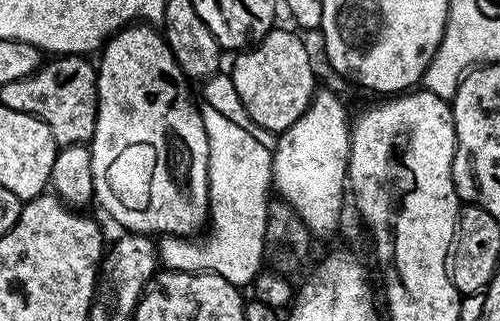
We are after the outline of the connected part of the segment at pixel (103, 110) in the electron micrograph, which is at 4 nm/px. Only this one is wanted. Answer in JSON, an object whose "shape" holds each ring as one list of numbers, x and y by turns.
{"shape":[[129,25,122,31,116,32,107,43,104,44,98,55,98,66,96,69,96,92,98,93,98,117,94,137,90,144,92,152,92,172,94,173,95,202,117,223,124,227,128,233,156,233,152,231,165,231,168,237,199,236,200,230,205,230,209,222,209,198,208,198,208,149,206,130,203,129,202,117,197,100,192,100,188,92,190,86,184,71,178,64,174,53,168,47,163,34,152,25]]}

